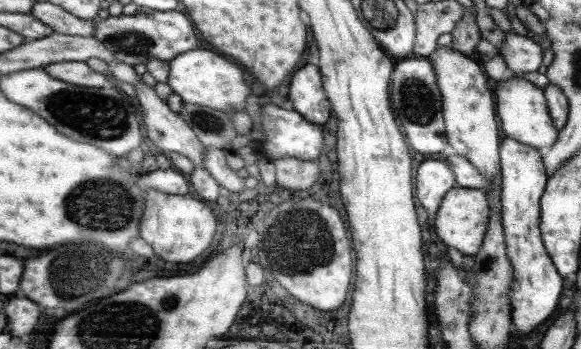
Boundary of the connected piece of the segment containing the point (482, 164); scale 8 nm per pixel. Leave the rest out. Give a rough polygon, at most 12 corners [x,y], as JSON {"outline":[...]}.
{"outline":[[452,46],[437,71],[452,151],[487,178],[500,128],[488,76]]}

